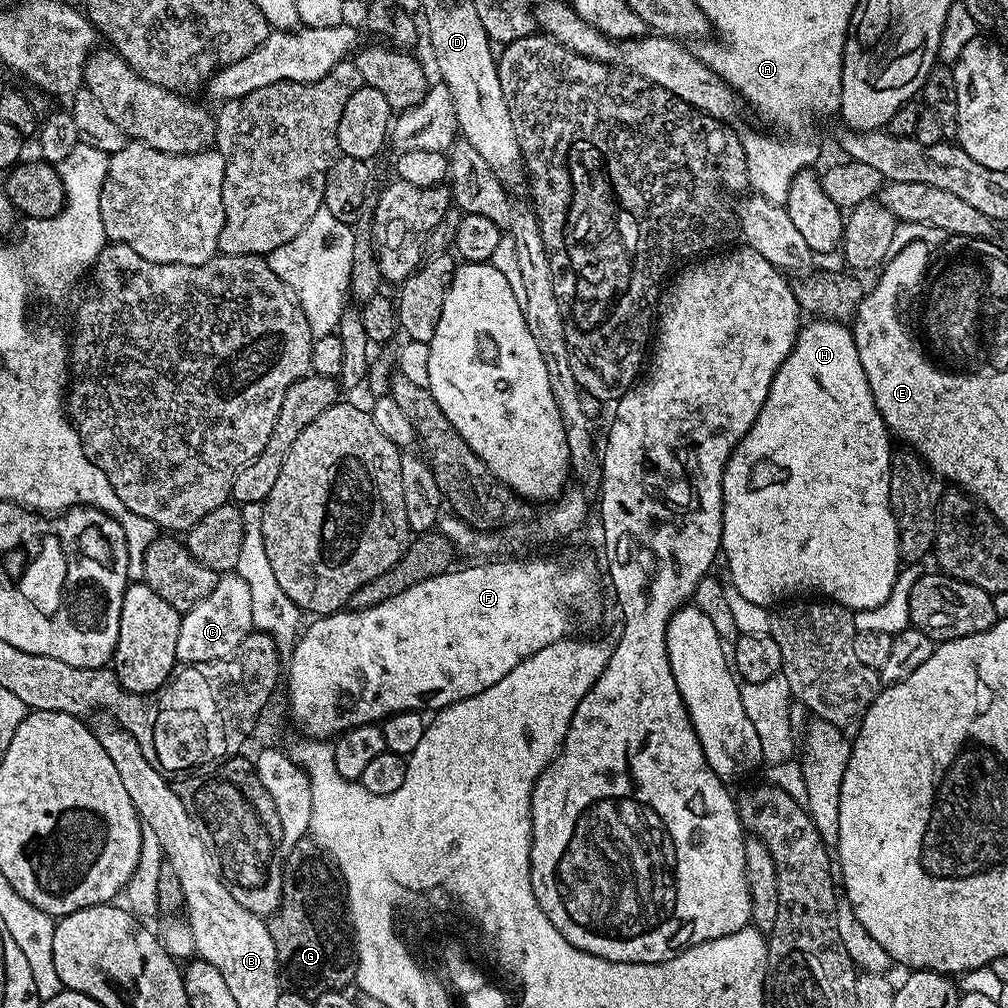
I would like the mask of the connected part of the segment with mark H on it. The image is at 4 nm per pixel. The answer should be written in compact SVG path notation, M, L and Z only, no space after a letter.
M844 322L812 323L816 324L805 323L795 336L794 346L786 362L778 366L774 382L768 384L766 402L761 404L754 426L750 426L750 430L745 432L742 439L736 441L736 449L728 454L728 461L720 477L722 560L728 563L730 581L749 602L772 606L777 602L787 601L791 592L804 591L808 592L804 594L819 594L852 612L870 610L874 606L882 606L882 602L890 598L890 590L894 590L894 582L902 567L898 526L890 506L890 462L894 444L890 439L888 427L884 425L882 414L878 414L878 406L870 394L870 382L866 382L866 370L862 370L858 346L854 346L851 327Z

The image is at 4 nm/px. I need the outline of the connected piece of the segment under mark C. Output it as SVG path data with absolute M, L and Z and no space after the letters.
M237 574L221 575L214 590L210 590L198 606L181 615L176 659L180 664L209 664L215 660L227 660L253 628L250 588Z

